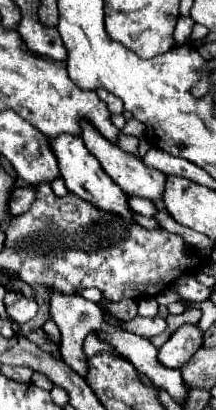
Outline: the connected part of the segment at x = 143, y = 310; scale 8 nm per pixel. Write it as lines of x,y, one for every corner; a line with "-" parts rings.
154,297
140,299
138,311
140,311
140,315
142,315
142,317
154,317
154,315
158,315
158,301
156,301

